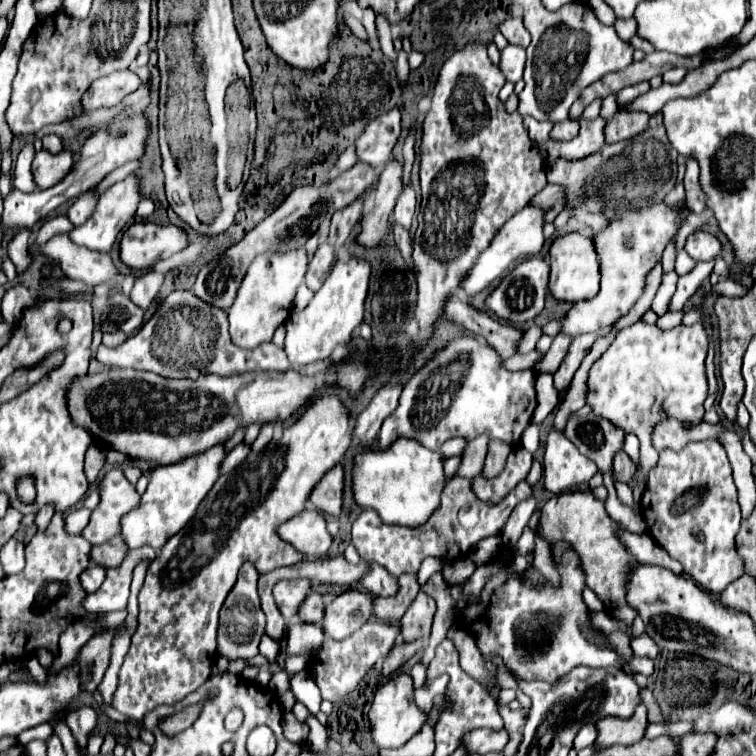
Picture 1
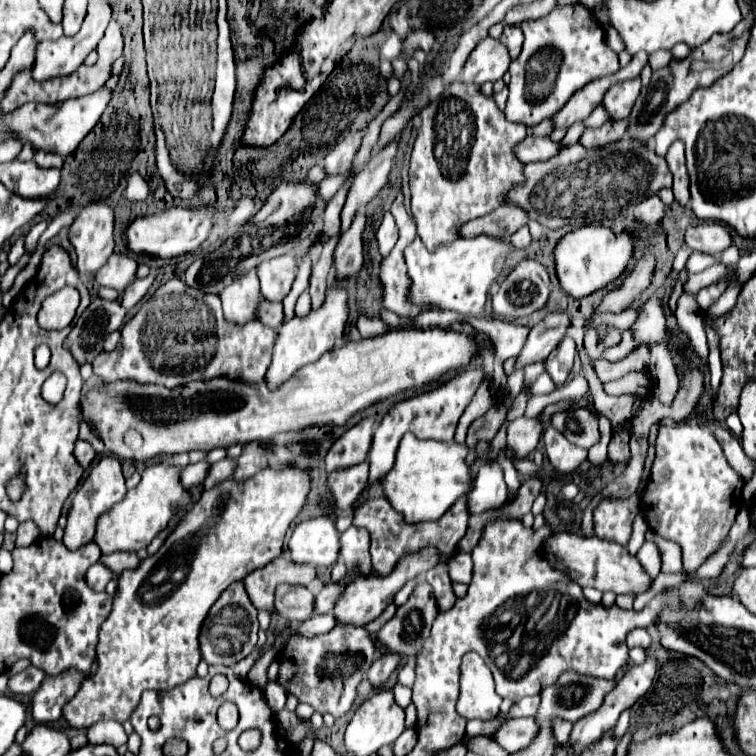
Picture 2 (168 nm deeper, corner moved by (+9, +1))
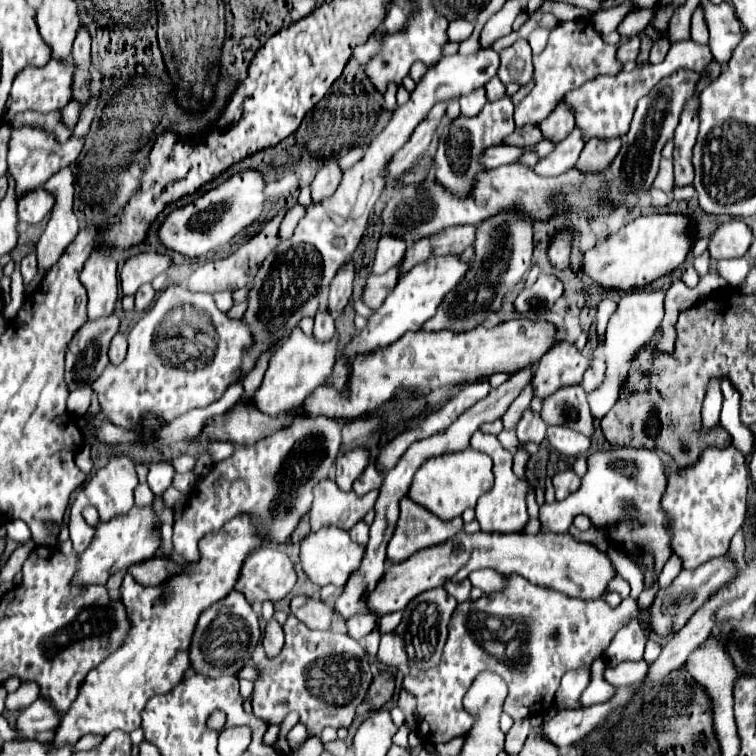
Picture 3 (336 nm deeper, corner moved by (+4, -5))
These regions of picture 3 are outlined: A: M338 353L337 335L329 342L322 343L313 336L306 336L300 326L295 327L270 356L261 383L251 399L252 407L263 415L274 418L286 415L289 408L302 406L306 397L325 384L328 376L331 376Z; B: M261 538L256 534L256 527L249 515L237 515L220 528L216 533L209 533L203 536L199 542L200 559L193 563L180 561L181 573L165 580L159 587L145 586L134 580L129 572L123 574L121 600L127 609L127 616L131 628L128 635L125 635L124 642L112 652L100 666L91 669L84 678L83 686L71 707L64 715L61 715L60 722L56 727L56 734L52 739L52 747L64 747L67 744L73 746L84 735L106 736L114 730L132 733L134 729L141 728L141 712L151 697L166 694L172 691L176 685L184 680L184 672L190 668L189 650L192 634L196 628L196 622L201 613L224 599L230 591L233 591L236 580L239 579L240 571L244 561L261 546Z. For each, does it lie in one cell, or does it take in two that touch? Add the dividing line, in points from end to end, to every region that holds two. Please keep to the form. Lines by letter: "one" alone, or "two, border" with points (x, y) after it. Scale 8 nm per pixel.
A: one
B: one

